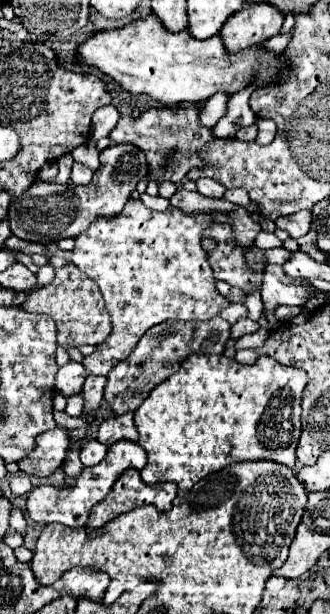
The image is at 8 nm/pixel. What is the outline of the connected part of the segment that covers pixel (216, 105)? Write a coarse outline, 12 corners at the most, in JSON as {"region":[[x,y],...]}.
{"region":[[213,95],[199,107],[203,127],[213,127],[225,115],[229,95]]}

